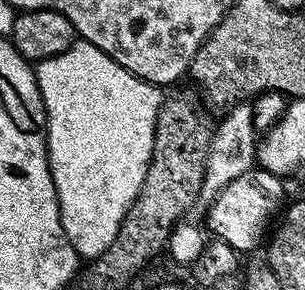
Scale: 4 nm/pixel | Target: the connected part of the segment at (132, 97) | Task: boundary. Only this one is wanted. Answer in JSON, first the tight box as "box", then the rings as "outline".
{"box":[36,40,163,259],"outline":[[[78,40],[59,56],[36,63],[39,92],[45,105],[45,135],[49,141],[49,167],[55,180],[57,203],[61,209],[63,232],[82,259],[101,255],[115,240],[126,212],[131,208],[147,176],[153,155],[153,137],[163,94],[158,87],[136,78],[127,68],[115,64],[107,52]]]}

